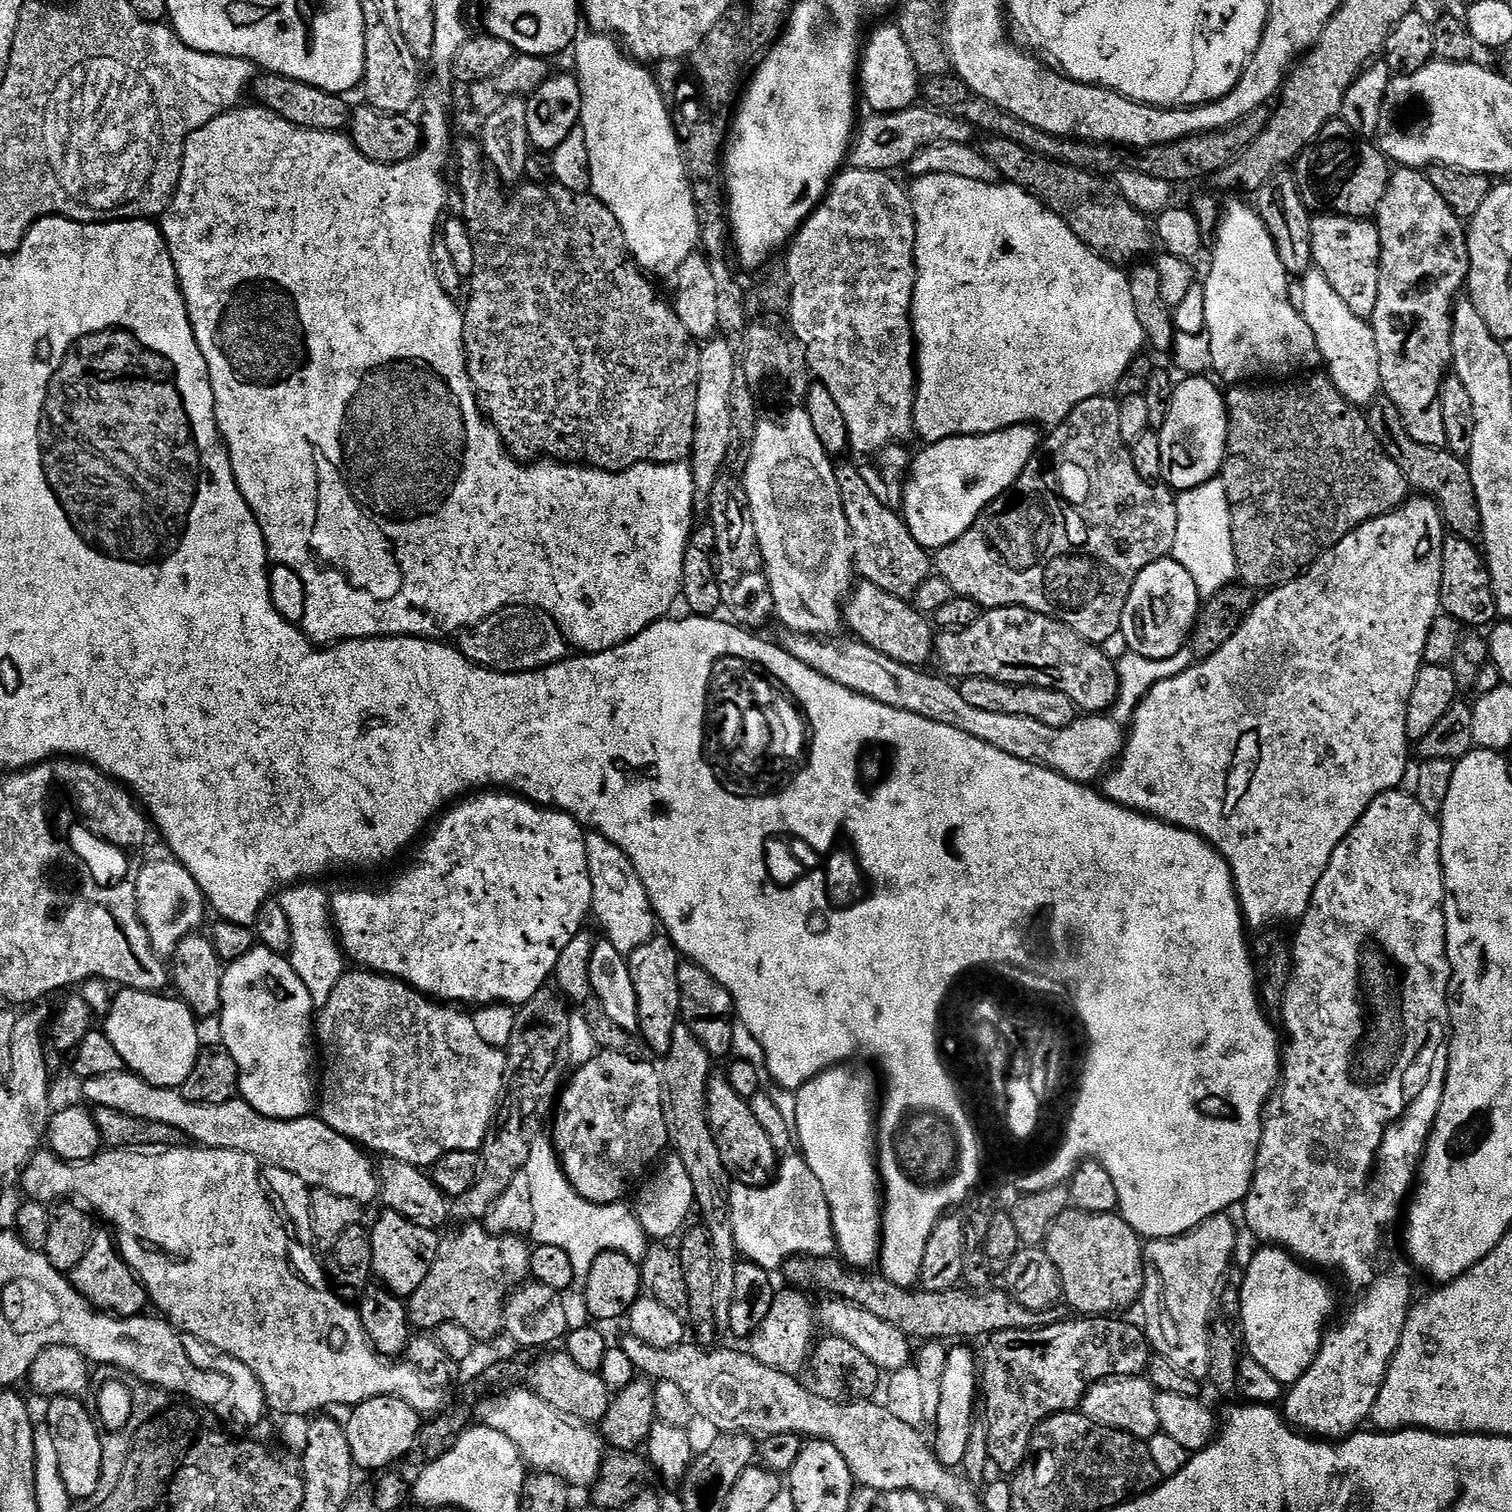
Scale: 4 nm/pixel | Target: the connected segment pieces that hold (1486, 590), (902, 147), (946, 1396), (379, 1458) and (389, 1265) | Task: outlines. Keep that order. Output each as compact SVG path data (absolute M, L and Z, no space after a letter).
M1449 535L1444 541L1440 606L1443 615L1453 616L1457 622L1472 630L1484 630L1480 629L1484 627L1487 629L1497 619L1496 595L1492 589L1492 575L1488 573L1488 565L1483 551L1471 540Z
M913 106L901 112L885 112L869 115L869 120L859 125L850 149L851 167L871 172L895 173L895 168L903 169L912 161L918 150L934 146L934 142L958 142L972 144L974 129L965 120L951 116L931 106Z
M958 1344L948 1351L947 1366L944 1372L941 1401L938 1407L937 1420L934 1423L936 1434L932 1436L932 1445L936 1456L948 1468L961 1467L964 1460L967 1443L972 1426L976 1422L974 1410L978 1408L978 1391L980 1388L980 1368L978 1358L966 1348L967 1345Z
M379 1396L378 1398L370 1398L362 1403L355 1405L351 1409L352 1412L346 1419L346 1427L348 1429L348 1441L350 1442L350 1454L352 1455L353 1465L357 1469L360 1468L386 1468L388 1470L391 1464L396 1464L405 1459L409 1450L414 1446L414 1442L420 1433L422 1423L421 1413L416 1412L406 1402L402 1402L393 1396Z
M384 1210L381 1213L376 1225L370 1228L374 1250L372 1271L375 1279L395 1296L407 1298L414 1294L414 1290L418 1290L418 1286L422 1286L426 1274L430 1274L430 1266L434 1266L440 1254L442 1236L437 1229L418 1226L397 1212Z

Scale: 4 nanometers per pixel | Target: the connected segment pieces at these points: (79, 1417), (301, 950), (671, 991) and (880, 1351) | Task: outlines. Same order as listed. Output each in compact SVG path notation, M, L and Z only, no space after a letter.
M57 1396L49 1399L48 1424L46 1431L53 1435L55 1451L58 1453L58 1464L61 1468L62 1481L66 1484L73 1501L90 1498L98 1490L98 1482L102 1478L102 1470L106 1466L104 1460L104 1440L100 1437L101 1425L94 1415L93 1409L84 1405L83 1399L75 1396Z
M308 882L299 889L301 904L284 898L280 900L280 905L292 923L292 969L298 978L302 978L302 986L310 990L313 1009L319 1010L326 1006L326 1002L330 1002L330 993L344 976L346 957L336 935L329 897L326 892L324 896L323 890L315 888L316 886L315 883Z
M664 934L653 936L650 942L646 942L646 946L638 946L638 950L634 950L627 957L638 998L639 1039L644 1039L648 1043L649 1050L657 1052L657 1057L663 1058L668 1055L674 1042L674 1030L682 1020L678 990L678 969L682 957L676 951L676 945Z
M829 1296L821 1300L824 1301L818 1304L816 1308L816 1318L819 1325L821 1327L823 1325L826 1329L832 1331L837 1336L835 1339L843 1342L851 1351L866 1354L869 1362L878 1366L881 1373L891 1374L907 1368L913 1363L913 1341L898 1326L892 1326L888 1322L884 1322L864 1307L859 1307L848 1300Z

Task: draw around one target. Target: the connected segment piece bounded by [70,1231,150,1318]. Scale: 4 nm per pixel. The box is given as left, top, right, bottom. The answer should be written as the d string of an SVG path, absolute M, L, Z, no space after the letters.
M97 1231L93 1235L90 1250L86 1250L82 1262L78 1262L70 1274L72 1285L86 1297L91 1307L99 1311L119 1318L139 1316L147 1309L144 1307L149 1307L148 1291L140 1283L140 1277L120 1256L115 1239L107 1231L104 1232Z

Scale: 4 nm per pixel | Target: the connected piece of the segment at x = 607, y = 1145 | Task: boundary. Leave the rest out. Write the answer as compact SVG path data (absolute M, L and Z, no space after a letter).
M597 1051L575 1071L567 1077L558 1097L550 1124L550 1140L560 1156L566 1178L578 1195L592 1204L619 1204L625 1199L623 1196L632 1187L635 1189L649 1169L669 1151L668 1127L664 1117L664 1082L657 1065L655 1068L644 1060L636 1061L624 1052Z

